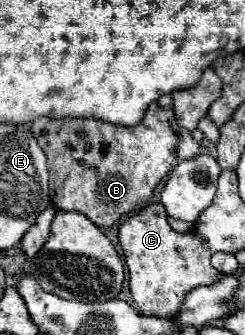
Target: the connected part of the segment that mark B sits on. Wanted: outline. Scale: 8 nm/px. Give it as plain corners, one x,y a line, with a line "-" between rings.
157,103
149,105
145,117
135,127
111,125
97,119
63,119
55,121
41,117
31,125
39,147
43,147
49,161
49,187
53,193
53,205
65,211
79,211
87,215
99,227
113,227
121,221
123,215
137,211
135,207
143,201
149,201
155,187
161,179
175,167
181,157
199,155
199,143
191,133
177,125
175,113
171,107
159,107

